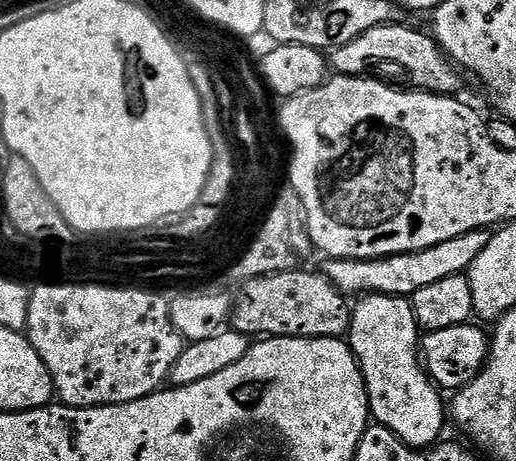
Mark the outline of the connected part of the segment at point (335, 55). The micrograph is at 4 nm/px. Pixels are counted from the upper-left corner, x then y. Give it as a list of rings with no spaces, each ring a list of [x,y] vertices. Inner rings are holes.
[[[407,23],[387,24],[374,30],[366,30],[354,42],[341,48],[333,48],[330,53],[330,68],[341,76],[368,76],[379,64],[393,64],[413,89],[433,92],[436,96],[451,96],[459,93],[460,76],[455,64],[444,55],[440,45],[427,31],[407,28]]]

